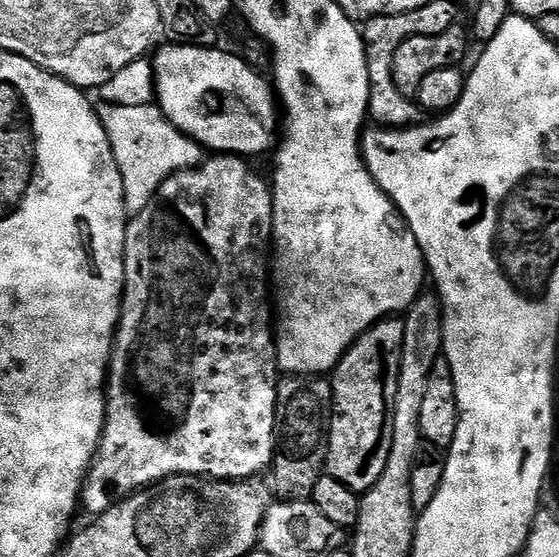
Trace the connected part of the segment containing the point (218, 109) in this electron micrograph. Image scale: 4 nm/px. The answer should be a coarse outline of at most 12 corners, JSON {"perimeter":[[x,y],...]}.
{"perimeter":[[165,45],[157,104],[212,154],[281,129],[272,82],[220,47]]}

